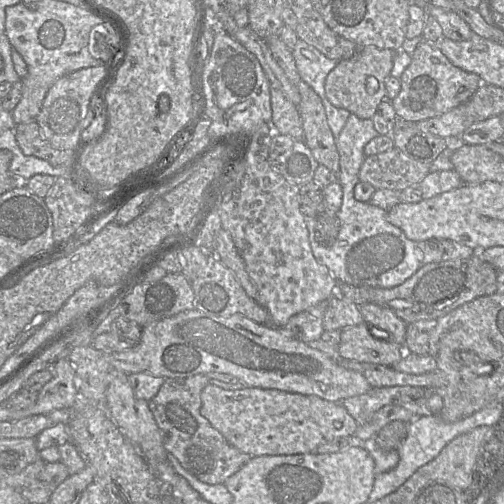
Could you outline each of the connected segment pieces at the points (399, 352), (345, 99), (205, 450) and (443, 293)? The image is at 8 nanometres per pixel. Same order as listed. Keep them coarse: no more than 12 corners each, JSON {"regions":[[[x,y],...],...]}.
{"regions":[[[365,322],[341,330],[340,358],[393,367],[404,346],[376,339]],[[360,47],[325,80],[332,105],[372,119],[396,51]],[[206,374],[167,378],[148,401],[163,445],[215,485],[252,456],[200,414]],[[478,253],[424,264],[393,288],[339,283],[340,297],[406,324],[496,292]]]}

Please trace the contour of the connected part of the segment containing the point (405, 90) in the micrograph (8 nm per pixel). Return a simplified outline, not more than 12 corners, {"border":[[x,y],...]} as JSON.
{"border":[[422,42],[391,101],[419,122],[466,103],[483,85]]}

